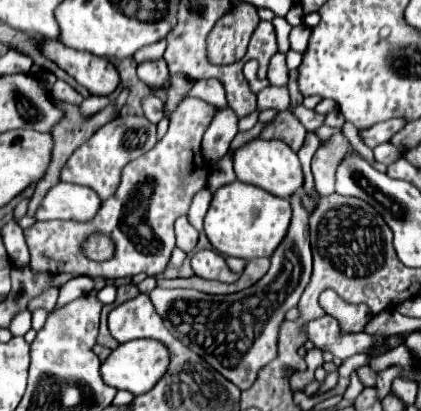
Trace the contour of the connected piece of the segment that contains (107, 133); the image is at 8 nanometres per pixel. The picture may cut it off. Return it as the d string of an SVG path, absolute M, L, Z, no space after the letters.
M142 115L126 117L118 127L116 127L116 119L114 119L114 121L106 123L102 129L98 129L92 135L92 139L88 139L80 149L74 151L74 155L68 159L68 163L64 165L64 169L60 173L60 181L92 187L100 195L100 199L108 199L116 193L116 187L120 185L122 169L130 161L134 161L140 155L144 155L146 151L150 151L154 145L156 145L156 125L150 123L146 117L142 117Z

